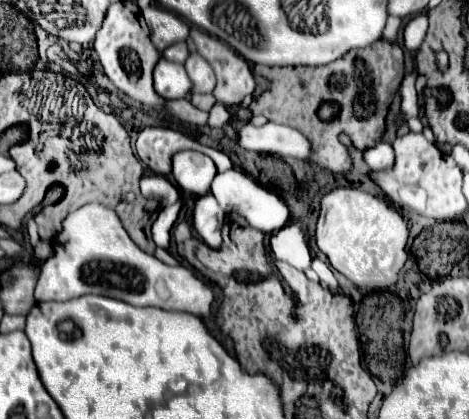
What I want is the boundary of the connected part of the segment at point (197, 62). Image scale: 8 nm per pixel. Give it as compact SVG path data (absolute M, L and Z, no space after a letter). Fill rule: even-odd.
M191 53L189 59L185 61L185 69L189 71L189 77L193 81L193 91L195 93L211 93L215 87L215 73L209 67L209 63L197 55Z

